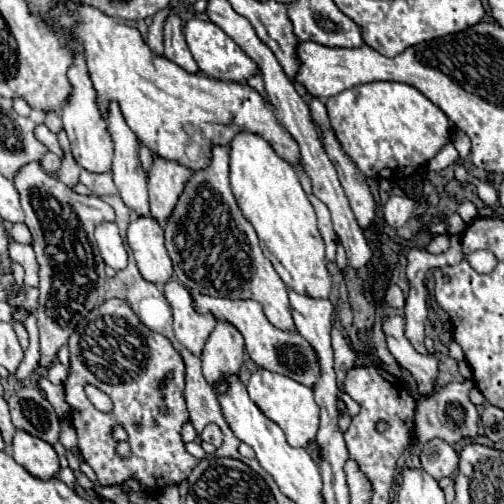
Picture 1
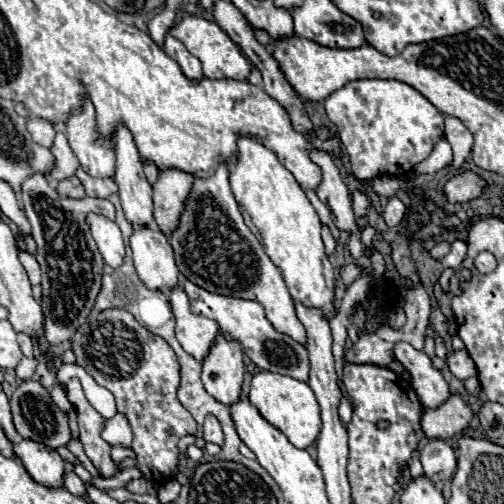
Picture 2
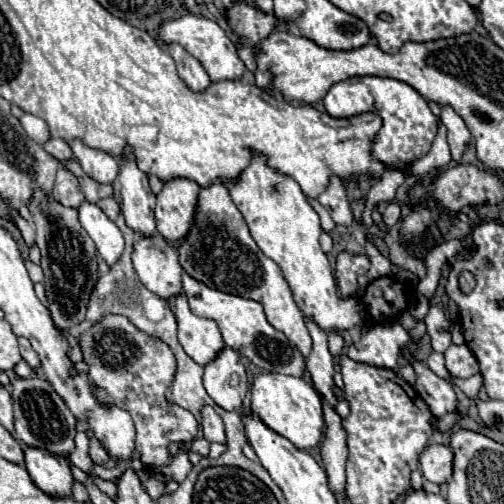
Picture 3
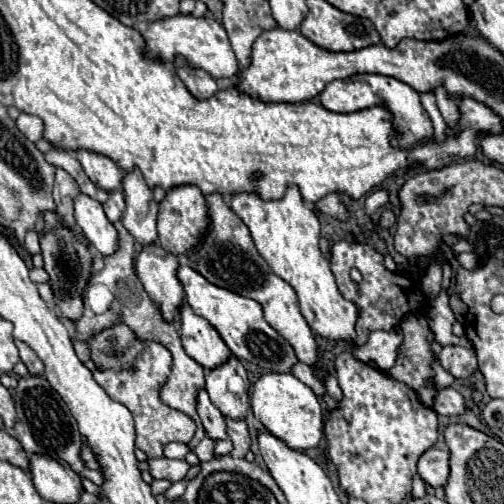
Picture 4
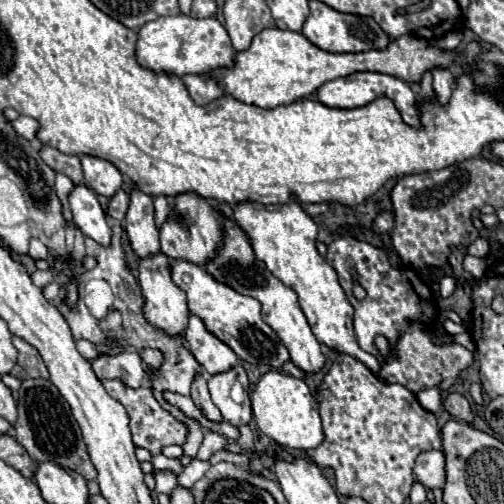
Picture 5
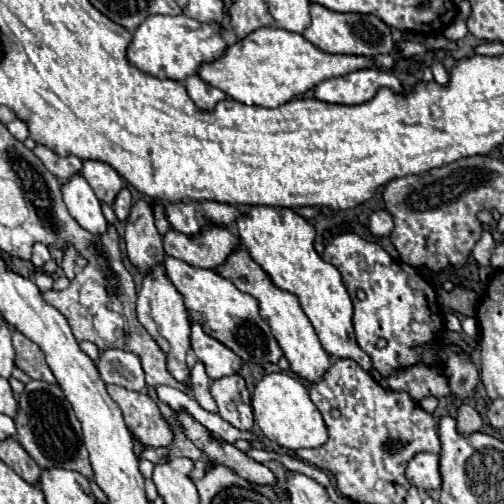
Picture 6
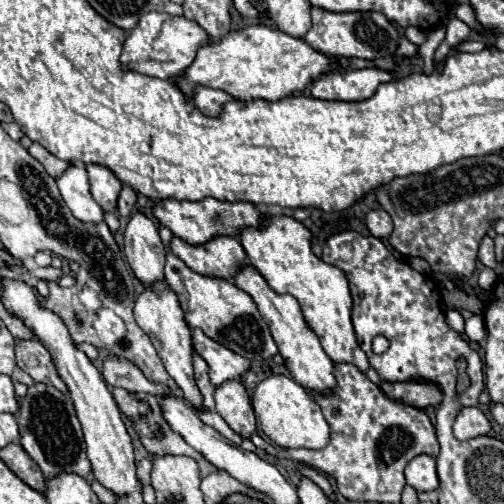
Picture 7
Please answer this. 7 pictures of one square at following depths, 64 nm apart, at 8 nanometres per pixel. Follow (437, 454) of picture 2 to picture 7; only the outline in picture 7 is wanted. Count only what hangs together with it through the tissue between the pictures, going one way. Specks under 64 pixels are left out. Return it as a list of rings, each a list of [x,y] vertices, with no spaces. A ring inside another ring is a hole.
[[[420,454],[408,462],[404,470],[406,482],[416,488],[418,492],[430,492],[438,488],[438,474],[436,474],[436,458],[428,454]]]

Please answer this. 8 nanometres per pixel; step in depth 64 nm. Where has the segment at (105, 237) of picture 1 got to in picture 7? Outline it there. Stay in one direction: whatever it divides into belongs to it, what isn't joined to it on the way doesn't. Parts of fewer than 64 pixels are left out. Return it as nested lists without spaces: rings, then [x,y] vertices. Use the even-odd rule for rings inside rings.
[[[84,164],[72,166],[64,172],[64,176],[60,176],[58,180],[58,188],[60,194],[66,202],[66,206],[72,210],[72,214],[90,226],[96,226],[104,220],[104,212],[102,208],[96,204],[92,192],[90,192],[90,184],[88,184],[88,176],[86,176],[86,168]]]

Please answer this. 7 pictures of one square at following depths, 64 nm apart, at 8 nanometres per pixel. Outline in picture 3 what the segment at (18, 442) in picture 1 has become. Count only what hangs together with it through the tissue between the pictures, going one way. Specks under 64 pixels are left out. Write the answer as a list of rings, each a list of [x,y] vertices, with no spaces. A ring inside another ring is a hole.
[[[22,446],[22,450],[26,470],[40,490],[52,496],[70,496],[70,486],[74,478],[66,460],[44,448]]]

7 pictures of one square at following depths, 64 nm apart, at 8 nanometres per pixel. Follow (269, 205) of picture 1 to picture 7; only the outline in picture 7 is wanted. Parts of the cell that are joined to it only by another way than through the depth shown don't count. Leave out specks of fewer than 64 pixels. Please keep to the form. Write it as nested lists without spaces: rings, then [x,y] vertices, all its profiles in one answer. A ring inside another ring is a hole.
[[[266,214],[260,218],[258,228],[242,228],[240,242],[246,250],[250,264],[266,278],[268,286],[278,294],[292,294],[300,302],[304,318],[320,338],[324,352],[334,362],[352,362],[362,372],[366,372],[370,364],[356,342],[354,326],[350,320],[352,298],[348,290],[348,280],[344,272],[340,272],[336,266],[330,266],[322,262],[318,256],[314,256],[310,238],[310,230],[296,218]]]

